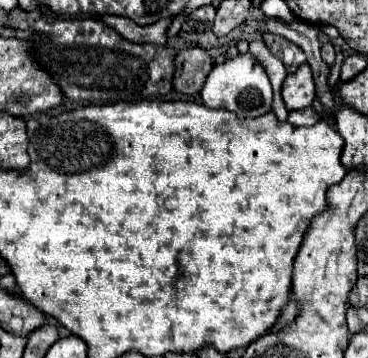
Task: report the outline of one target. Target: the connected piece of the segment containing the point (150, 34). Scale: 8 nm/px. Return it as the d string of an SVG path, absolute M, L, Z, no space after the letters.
M97 16L99 20L103 20L107 26L111 26L113 30L119 30L119 34L135 44L165 44L165 30L171 24L171 20L161 20L155 22L153 26L137 26L133 20L129 18L121 18L121 16Z

